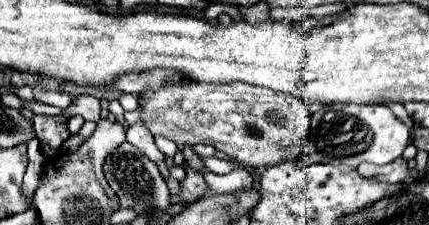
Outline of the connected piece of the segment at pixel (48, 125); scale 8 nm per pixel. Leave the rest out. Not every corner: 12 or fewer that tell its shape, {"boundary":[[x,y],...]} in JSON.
{"boundary":[[36,115],[36,135],[54,149],[70,137],[68,117]]}

